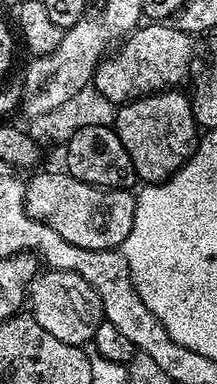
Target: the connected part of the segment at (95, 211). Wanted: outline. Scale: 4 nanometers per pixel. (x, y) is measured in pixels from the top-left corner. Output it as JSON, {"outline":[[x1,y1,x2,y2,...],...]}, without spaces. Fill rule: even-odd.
{"outline":[[67,170,40,172,27,177,24,186,26,214,62,234,66,242,79,248,106,252,123,245,126,234,134,220,136,197,123,188,99,188,74,178],[40,172,40,173,39,173]]}

